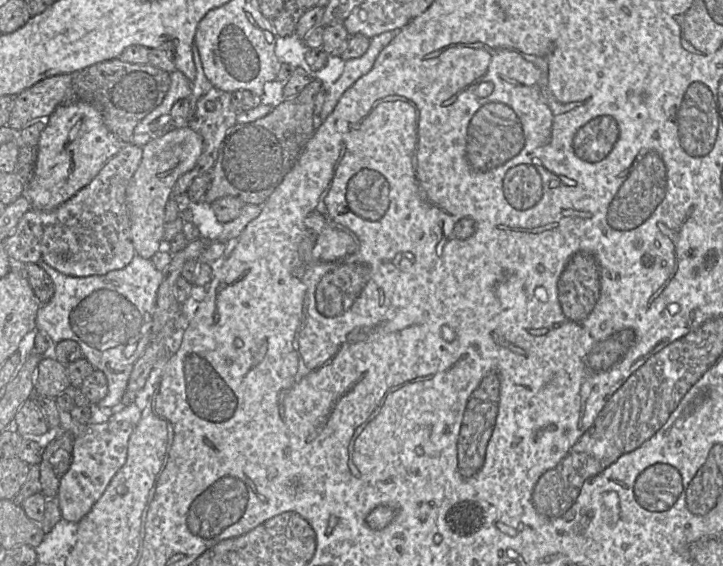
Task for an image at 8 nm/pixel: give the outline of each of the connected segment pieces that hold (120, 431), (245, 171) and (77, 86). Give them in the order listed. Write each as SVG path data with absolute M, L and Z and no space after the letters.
M135 403L119 407L105 422L87 424L75 438L70 468L62 477L55 497L62 518L78 523L100 499L112 478L125 464L129 439L141 419L141 410Z
M314 79L296 97L286 98L263 118L230 128L219 149L212 169L212 183L203 202L211 204L219 198L234 196L247 204L262 206L314 135L315 99L320 91L326 94L323 84Z
M119 59L102 61L69 75L72 85L63 104L84 101L93 105L101 113L107 129L124 143L131 141L136 125L162 103L171 84L170 75L164 70Z

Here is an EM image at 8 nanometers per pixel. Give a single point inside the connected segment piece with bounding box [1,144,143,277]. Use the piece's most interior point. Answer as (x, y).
(89, 234)

